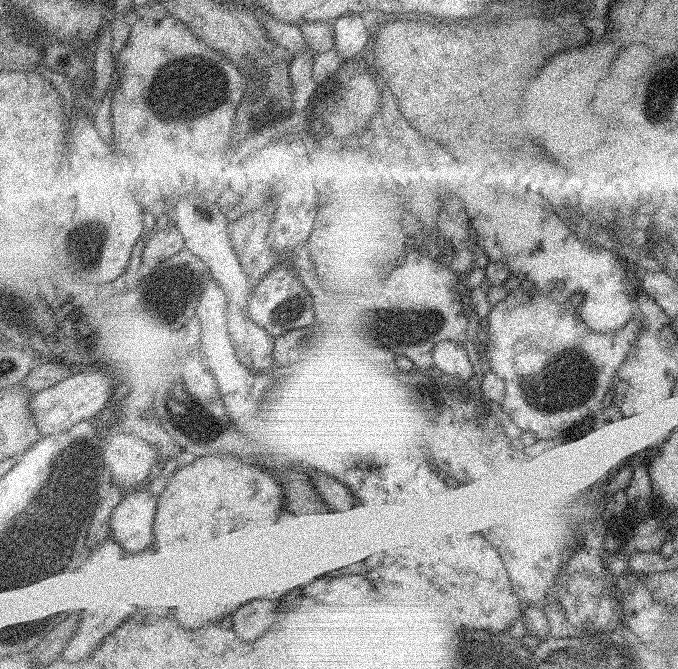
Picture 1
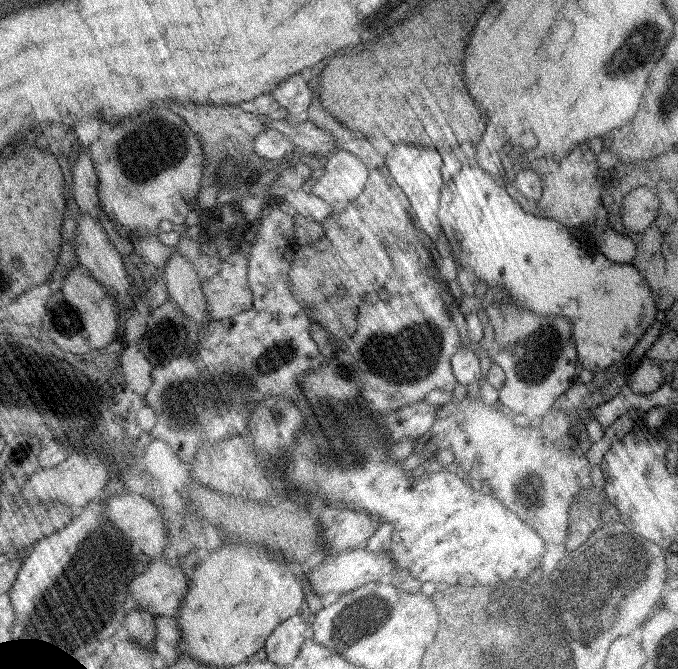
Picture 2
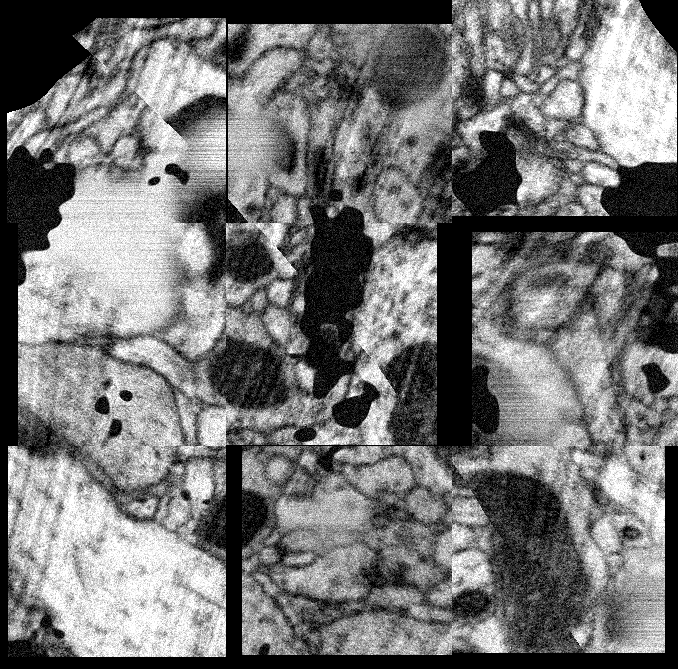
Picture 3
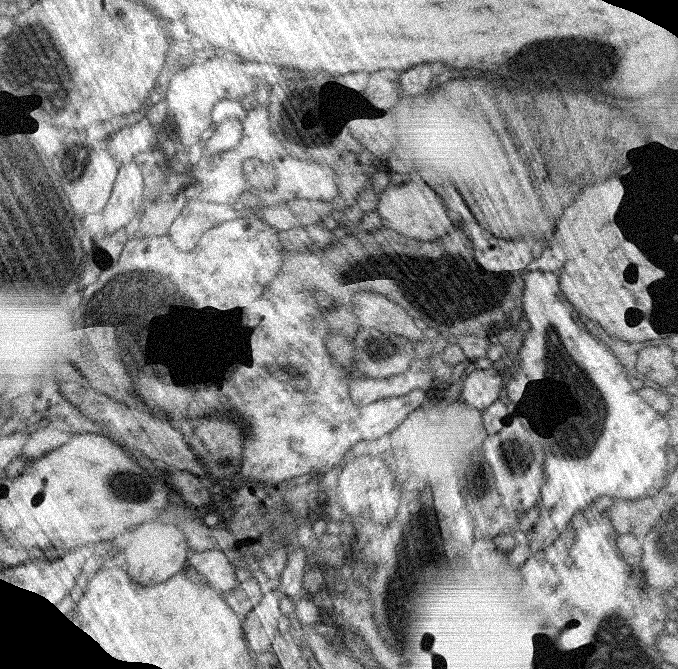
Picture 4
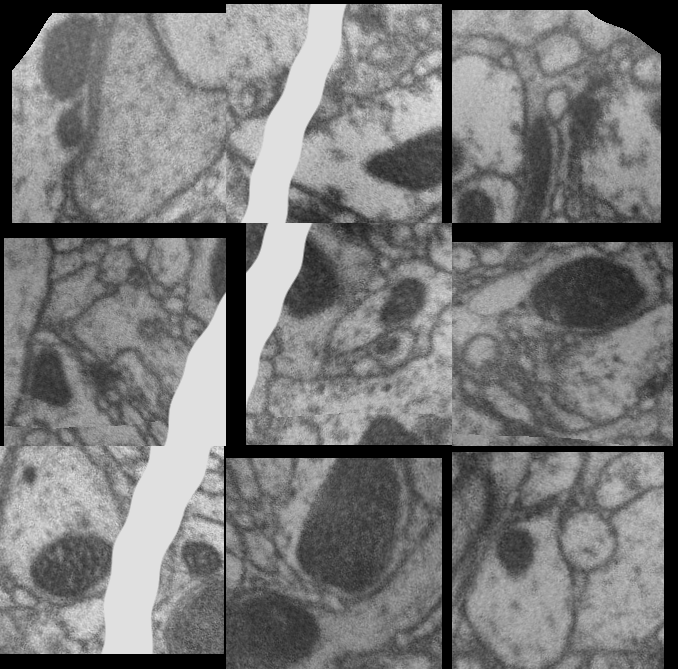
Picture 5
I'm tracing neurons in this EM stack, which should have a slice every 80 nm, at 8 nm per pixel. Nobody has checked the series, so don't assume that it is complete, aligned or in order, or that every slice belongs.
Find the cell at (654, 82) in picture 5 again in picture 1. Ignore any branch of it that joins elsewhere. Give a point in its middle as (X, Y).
(676, 588)

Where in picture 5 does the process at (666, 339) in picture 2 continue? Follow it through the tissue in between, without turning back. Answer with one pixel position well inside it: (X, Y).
(558, 52)

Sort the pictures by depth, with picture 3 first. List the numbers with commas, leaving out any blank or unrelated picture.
3, 4, 5, 2, 1

